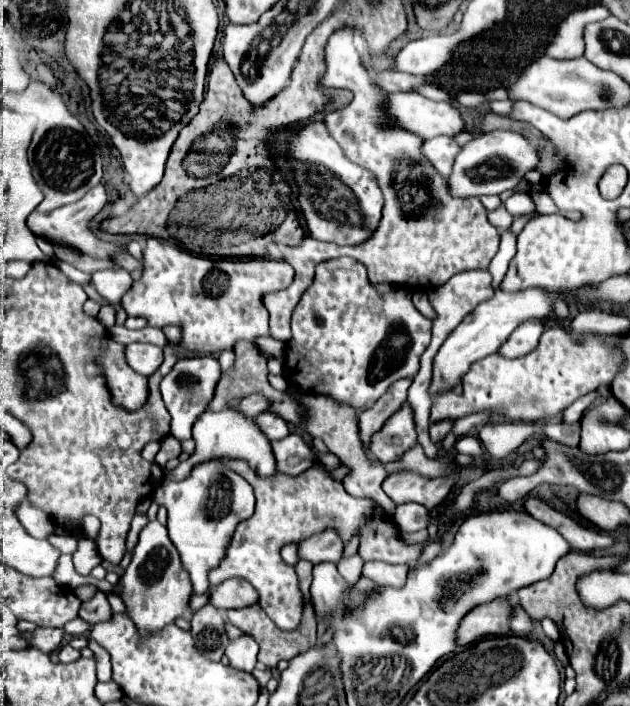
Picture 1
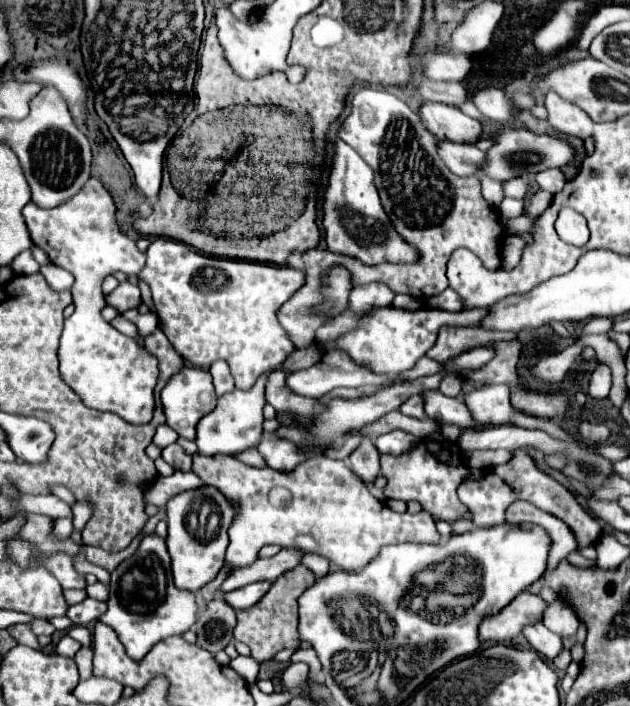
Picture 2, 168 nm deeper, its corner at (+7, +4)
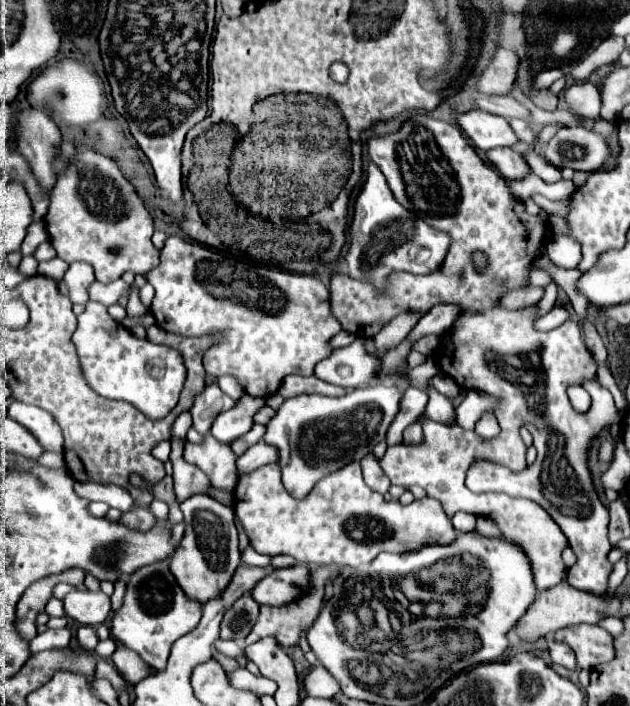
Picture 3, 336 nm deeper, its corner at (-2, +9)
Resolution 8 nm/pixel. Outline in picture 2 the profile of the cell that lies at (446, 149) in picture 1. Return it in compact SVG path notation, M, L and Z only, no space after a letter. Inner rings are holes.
M448 140L440 144L440 158L458 176L474 176L484 164L488 164L486 154L476 146L456 144Z

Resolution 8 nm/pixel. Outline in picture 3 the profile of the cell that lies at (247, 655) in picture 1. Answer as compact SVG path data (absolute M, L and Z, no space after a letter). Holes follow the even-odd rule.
M215 641L215 647L221 651L221 653L225 653L225 655L229 655L229 657L241 657L243 655L243 647L237 643L237 641Z

